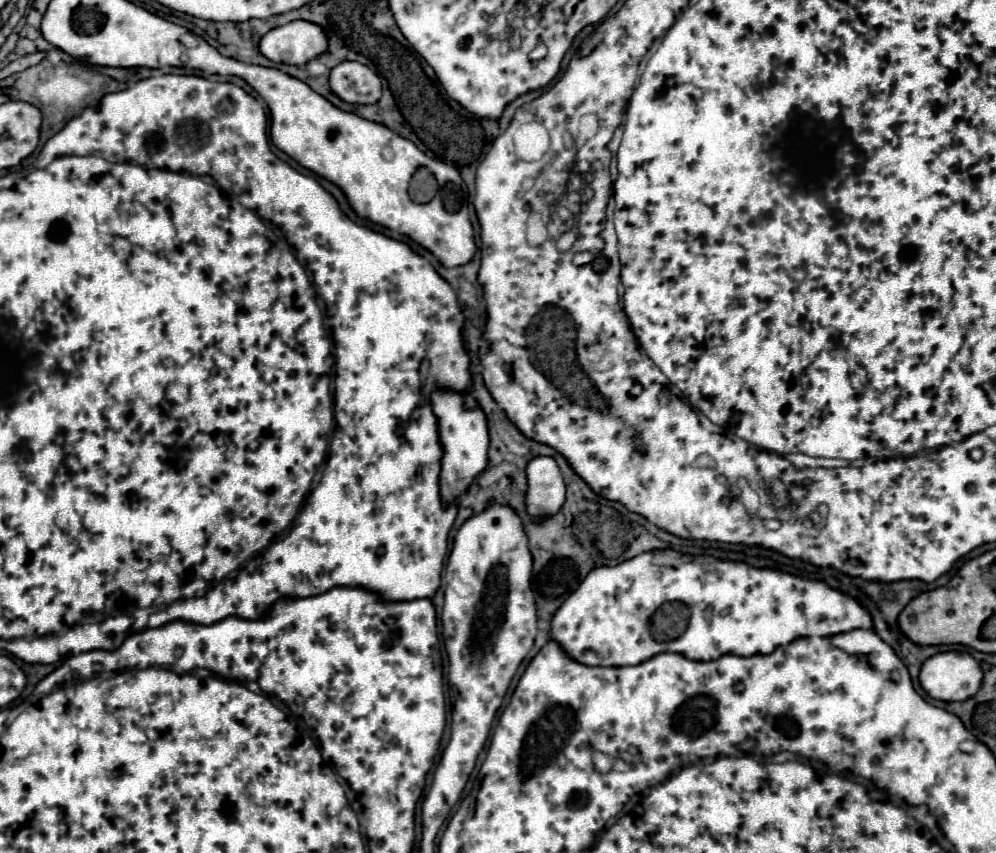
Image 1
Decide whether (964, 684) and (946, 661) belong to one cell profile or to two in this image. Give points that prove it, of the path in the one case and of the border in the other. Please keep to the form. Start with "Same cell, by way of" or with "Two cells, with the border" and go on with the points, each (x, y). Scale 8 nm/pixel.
Same cell, by way of (953, 674)

